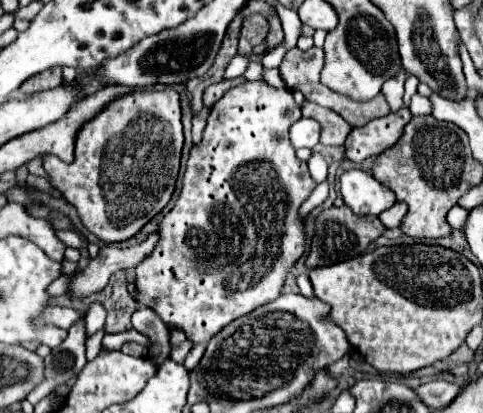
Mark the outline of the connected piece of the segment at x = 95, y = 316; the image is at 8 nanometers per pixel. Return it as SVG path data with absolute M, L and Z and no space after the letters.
M97 302L97 304L91 306L91 310L85 316L85 334L87 334L87 338L93 336L103 326L103 322L105 322L105 308L103 308L103 304Z

